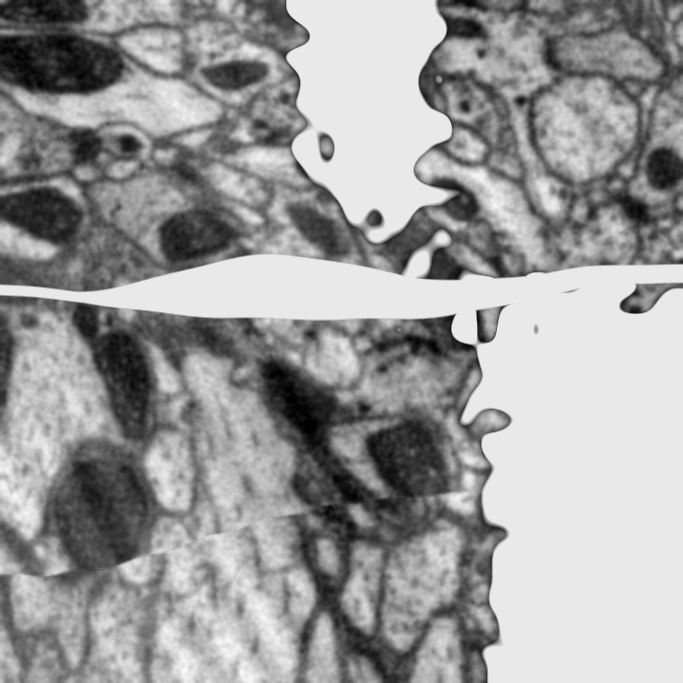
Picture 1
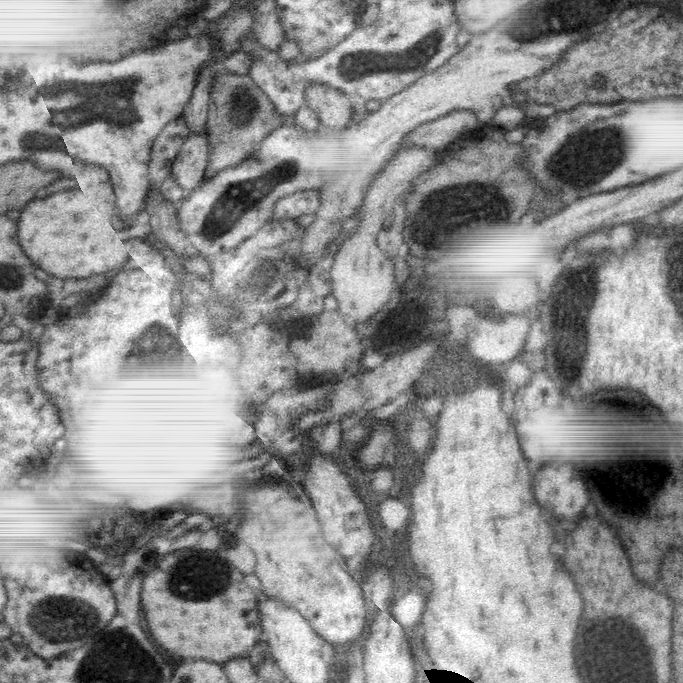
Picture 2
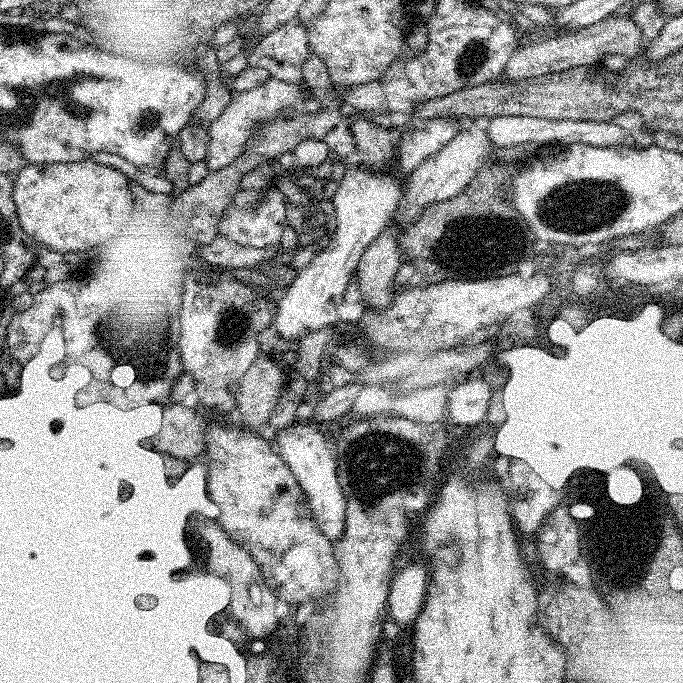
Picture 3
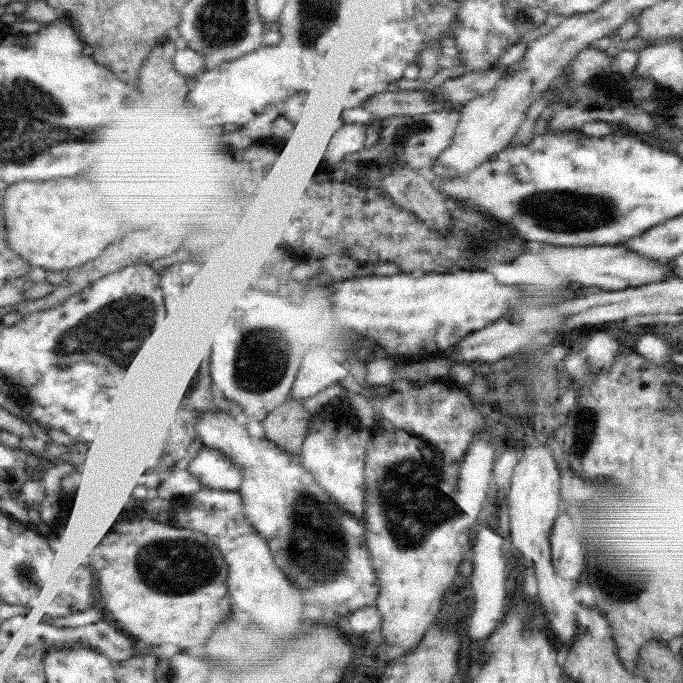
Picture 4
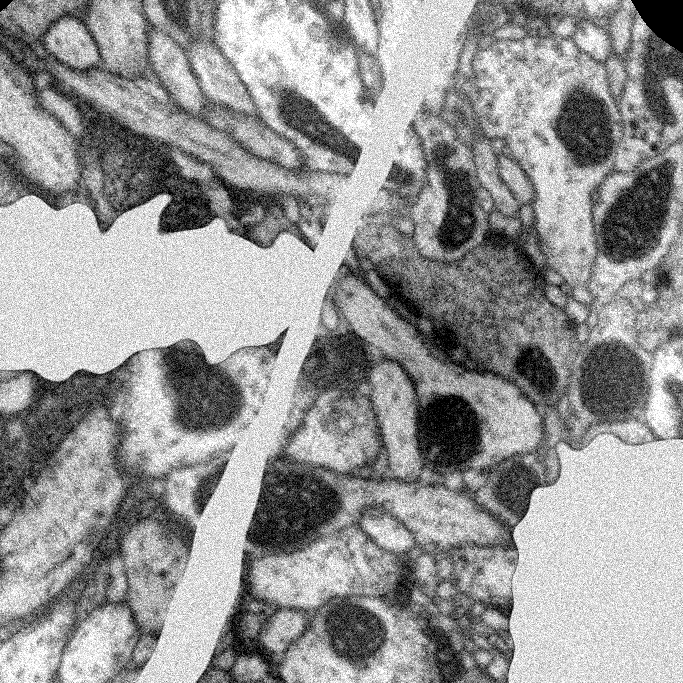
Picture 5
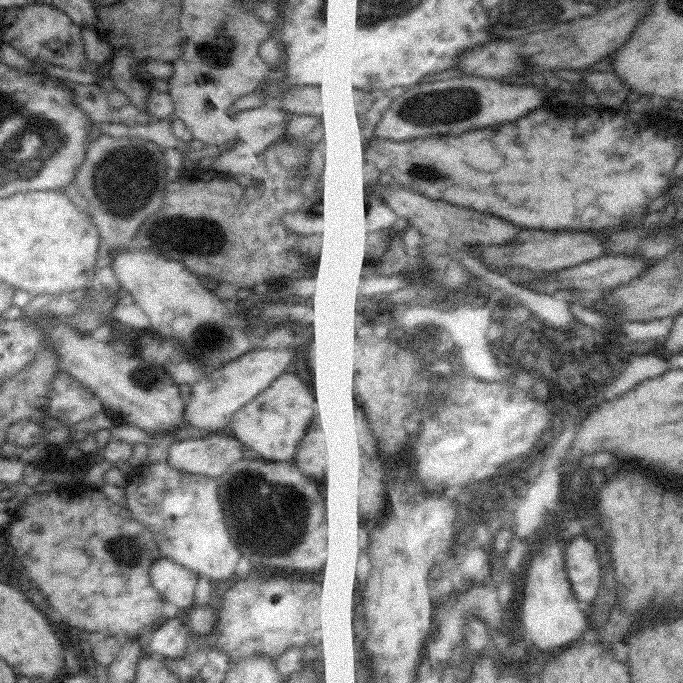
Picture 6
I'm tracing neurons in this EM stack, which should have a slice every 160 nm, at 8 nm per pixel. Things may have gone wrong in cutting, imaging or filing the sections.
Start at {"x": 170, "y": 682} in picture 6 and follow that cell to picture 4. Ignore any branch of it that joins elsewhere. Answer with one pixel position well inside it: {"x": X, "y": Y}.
{"x": 181, "y": 681}

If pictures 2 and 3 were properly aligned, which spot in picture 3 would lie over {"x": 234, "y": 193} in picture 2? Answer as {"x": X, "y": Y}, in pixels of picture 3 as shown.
{"x": 255, "y": 198}

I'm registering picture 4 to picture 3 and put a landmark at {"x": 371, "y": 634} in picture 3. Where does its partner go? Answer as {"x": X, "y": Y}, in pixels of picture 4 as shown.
{"x": 413, "y": 665}

